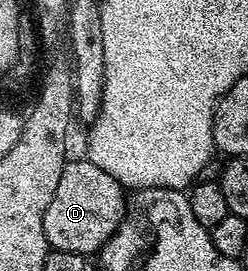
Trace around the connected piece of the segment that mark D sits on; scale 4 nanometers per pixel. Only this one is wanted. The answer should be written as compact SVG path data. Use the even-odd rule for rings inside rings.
M88 159L81 161L66 160L63 175L59 175L59 187L55 187L55 195L51 195L51 203L47 203L47 211L43 215L43 235L47 239L50 250L75 251L86 255L100 254L111 239L111 235L121 225L127 208L126 190L103 167L95 167Z

